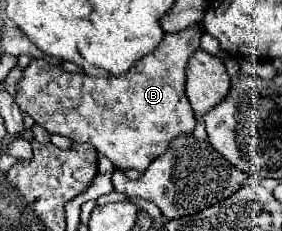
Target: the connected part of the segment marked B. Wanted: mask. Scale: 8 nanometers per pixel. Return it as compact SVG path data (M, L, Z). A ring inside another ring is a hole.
M200 24L179 33L166 33L156 50L136 62L124 76L94 78L70 74L60 66L48 64L44 58L32 58L30 66L22 72L16 102L50 134L92 144L118 170L134 168L146 172L150 162L162 156L174 138L194 132L196 118L184 94L184 80L188 60L198 50L200 36Z

